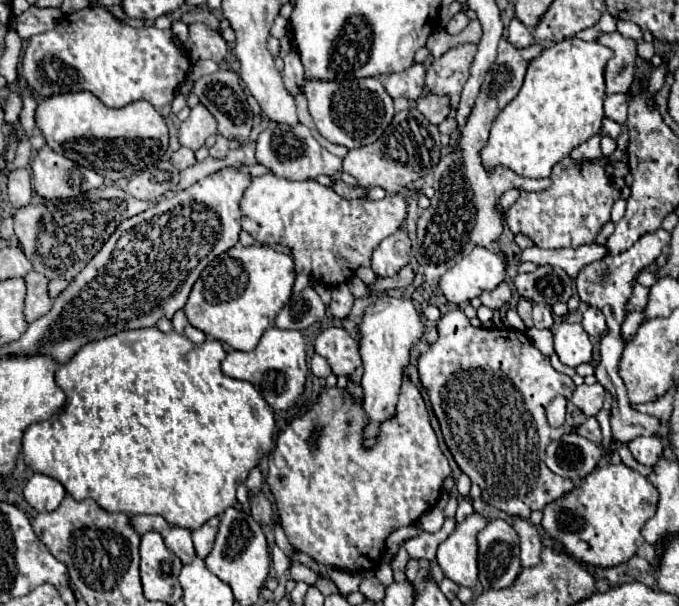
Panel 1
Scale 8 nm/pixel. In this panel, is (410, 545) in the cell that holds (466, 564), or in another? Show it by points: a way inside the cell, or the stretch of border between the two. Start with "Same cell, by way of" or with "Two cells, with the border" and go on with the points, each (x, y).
Two cells, with the border (435, 558), (438, 546), (442, 542), (444, 542), (444, 540), (448, 538), (448, 536), (454, 531), (454, 528), (456, 527), (457, 523)

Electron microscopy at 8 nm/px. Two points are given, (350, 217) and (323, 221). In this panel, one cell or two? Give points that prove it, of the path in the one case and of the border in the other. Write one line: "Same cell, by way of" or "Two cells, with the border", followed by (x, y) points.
Same cell, by way of (347, 227)

